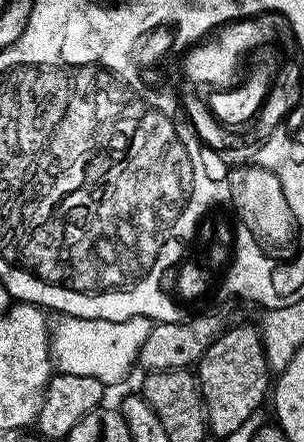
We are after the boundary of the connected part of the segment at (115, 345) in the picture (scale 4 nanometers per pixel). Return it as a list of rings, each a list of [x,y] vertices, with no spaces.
[[[66,315],[57,320],[50,327],[50,355],[55,366],[65,375],[94,377],[108,389],[120,379],[120,343],[139,345],[150,330],[149,320],[138,318],[102,321]]]

